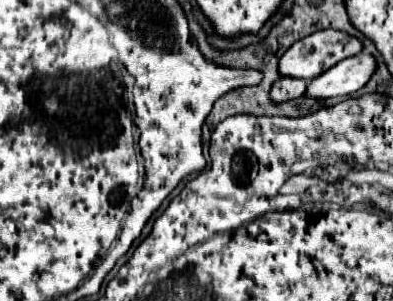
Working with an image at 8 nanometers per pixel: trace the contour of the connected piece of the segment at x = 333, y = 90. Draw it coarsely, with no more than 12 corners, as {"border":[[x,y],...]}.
{"border":[[358,53],[308,83],[306,97],[346,97],[376,71],[376,57]]}

